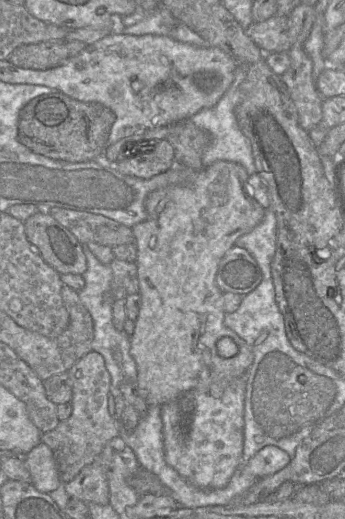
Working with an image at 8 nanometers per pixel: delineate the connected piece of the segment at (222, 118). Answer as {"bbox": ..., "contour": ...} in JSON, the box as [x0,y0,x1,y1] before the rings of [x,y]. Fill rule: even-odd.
{"bbox":[189,64,256,176],"contour":[[[238,64],[231,86],[218,103],[211,108],[199,111],[189,118],[197,127],[208,131],[212,137],[210,145],[202,154],[203,168],[216,161],[230,161],[242,165],[249,176],[256,172],[251,143],[241,132],[234,113],[236,106],[240,103],[239,85],[245,80],[247,71],[248,67],[246,64]]]}

